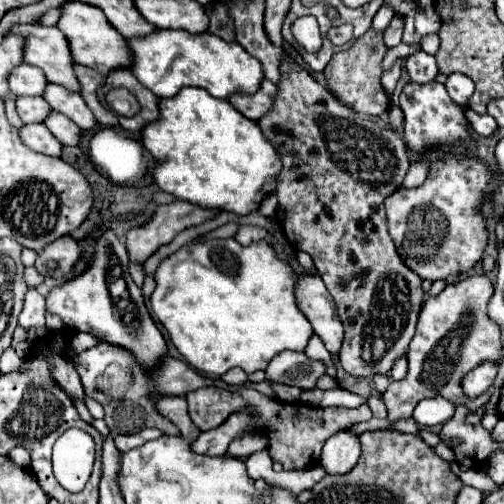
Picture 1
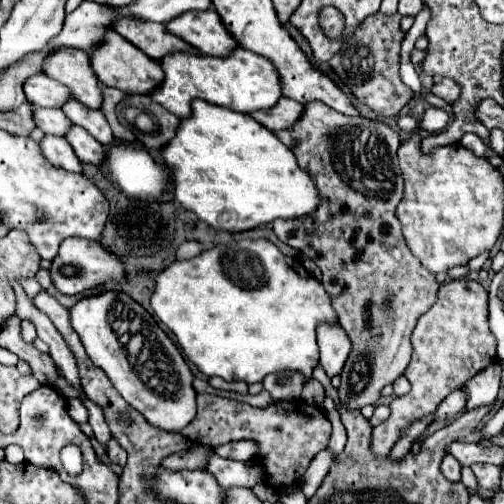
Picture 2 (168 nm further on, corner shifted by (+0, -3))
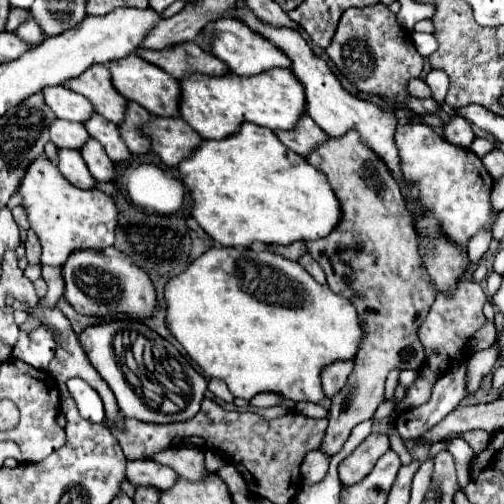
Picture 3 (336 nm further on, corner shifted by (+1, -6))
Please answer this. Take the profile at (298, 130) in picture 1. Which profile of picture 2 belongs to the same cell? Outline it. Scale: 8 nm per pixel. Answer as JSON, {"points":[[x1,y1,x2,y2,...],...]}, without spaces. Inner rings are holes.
{"points":[[309,102,295,126,275,132,275,136,295,154,299,166,309,172,319,190,319,208,301,220,275,220,273,232,277,238,303,256,311,258,323,272,323,286,333,300,333,310,351,340,351,354,341,372,339,398,349,408,363,408,379,400,381,388,393,384,411,360,411,332,421,314,437,298,439,284,435,274,425,270,409,252,401,234,401,222,395,218,395,208,403,198,403,176,397,160,401,146,399,132,381,120,363,116,345,116,333,112,327,104]]}

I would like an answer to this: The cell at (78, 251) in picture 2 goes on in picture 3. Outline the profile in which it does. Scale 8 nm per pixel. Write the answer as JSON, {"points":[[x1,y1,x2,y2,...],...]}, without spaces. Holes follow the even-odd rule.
{"points":[[108,247,104,251,76,251,68,257,66,265,62,267,66,291,64,297,70,301,70,305,88,317,104,317,104,319,146,319,152,317,156,307,156,289,150,281,150,277,122,251]]}

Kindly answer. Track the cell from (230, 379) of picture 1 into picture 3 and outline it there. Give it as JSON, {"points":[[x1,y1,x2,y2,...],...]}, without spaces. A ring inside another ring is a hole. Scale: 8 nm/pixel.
{"points":[[210,379,210,383,208,383,208,389,216,395,216,397,220,397,222,401,228,401,228,403,232,403,232,399,234,399,234,395,228,391,228,387,226,387,226,383,224,381,218,381,218,379]]}

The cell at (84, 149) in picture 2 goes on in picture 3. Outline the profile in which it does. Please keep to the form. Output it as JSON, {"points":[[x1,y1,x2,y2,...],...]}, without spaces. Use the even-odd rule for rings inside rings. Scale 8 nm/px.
{"points":[[88,139,82,147,82,157,96,181,114,181,116,179,116,165,106,155,104,147,96,139]]}

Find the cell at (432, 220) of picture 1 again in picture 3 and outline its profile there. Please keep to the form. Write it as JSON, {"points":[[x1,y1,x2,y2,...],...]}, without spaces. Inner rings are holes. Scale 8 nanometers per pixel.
{"points":[[404,123,396,129,396,145,402,157,404,177,420,187,420,201,424,209,436,211,444,233,450,241,466,247,470,237,484,225,496,221,496,213,490,205,490,193,494,179,484,169,480,157,470,149,448,143,426,123]]}

